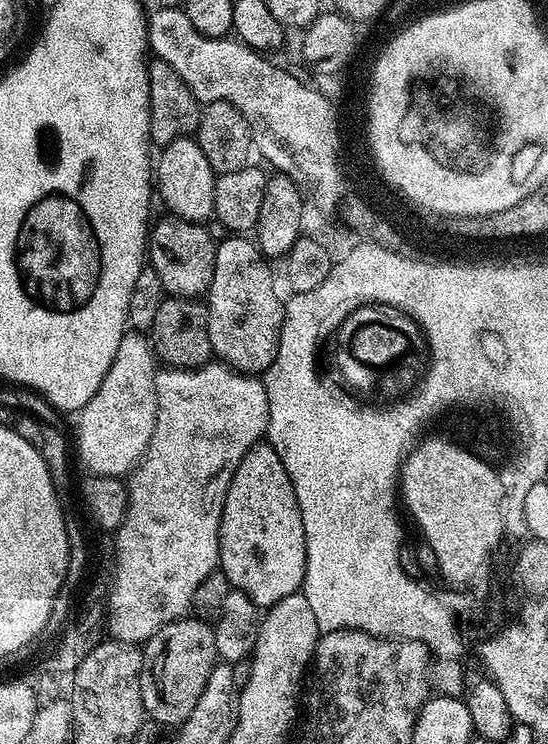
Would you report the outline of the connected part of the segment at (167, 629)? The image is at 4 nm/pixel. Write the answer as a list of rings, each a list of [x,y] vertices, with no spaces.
[[[181,618],[172,620],[164,625],[163,632],[157,632],[144,644],[146,658],[140,666],[140,693],[144,703],[145,713],[161,726],[179,726],[198,706],[198,698],[202,698],[202,690],[206,690],[206,682],[210,679],[210,670],[218,662],[216,643],[214,642],[214,628],[211,623],[200,618]]]

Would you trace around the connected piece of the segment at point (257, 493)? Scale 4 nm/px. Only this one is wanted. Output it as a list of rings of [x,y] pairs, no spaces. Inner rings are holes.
[[[267,442],[255,444],[246,454],[246,458],[242,458],[240,468],[234,470],[232,485],[226,494],[226,502],[224,503],[224,517],[220,523],[220,563],[218,568],[219,571],[223,572],[224,577],[228,579],[229,585],[233,589],[245,592],[257,606],[271,606],[282,602],[282,598],[286,598],[304,587],[304,527],[302,526],[302,514],[296,506],[294,486],[288,483],[288,475],[286,470],[280,467],[278,454],[272,451],[272,445]]]

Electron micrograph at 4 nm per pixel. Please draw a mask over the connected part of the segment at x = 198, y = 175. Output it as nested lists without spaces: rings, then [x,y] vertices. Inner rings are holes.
[[[183,136],[159,149],[158,159],[154,164],[154,188],[164,199],[169,213],[184,220],[204,222],[213,215],[214,186],[217,174],[206,160],[199,142],[192,136]],[[160,152],[160,156],[159,156]]]

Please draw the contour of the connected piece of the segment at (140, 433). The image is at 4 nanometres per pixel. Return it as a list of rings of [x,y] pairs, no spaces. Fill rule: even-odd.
[[[125,331],[98,394],[75,417],[76,452],[91,475],[124,478],[144,459],[156,425],[158,402],[152,392],[152,378],[157,371],[158,357],[151,339],[143,332]]]

